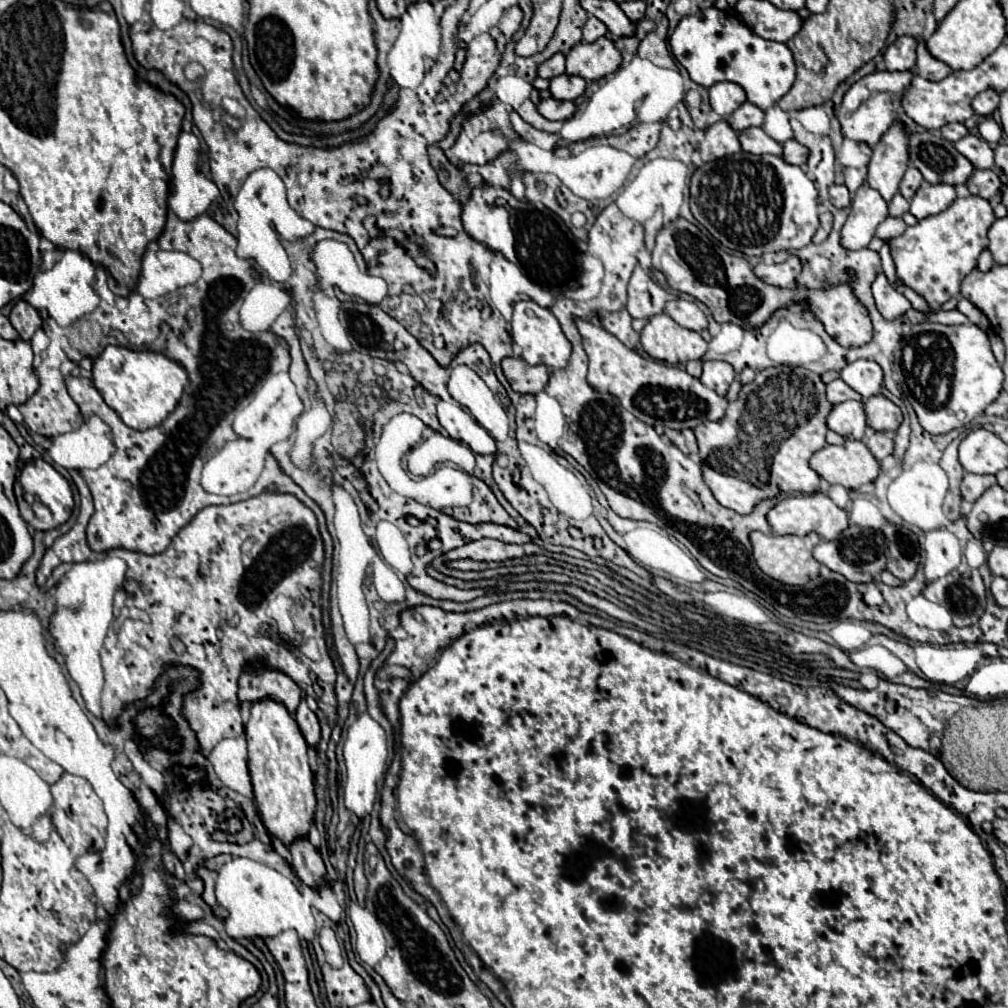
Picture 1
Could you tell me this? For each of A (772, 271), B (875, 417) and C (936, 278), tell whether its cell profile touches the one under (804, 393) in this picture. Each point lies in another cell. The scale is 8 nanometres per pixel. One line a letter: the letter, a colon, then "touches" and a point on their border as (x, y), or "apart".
A: apart
B: apart
C: apart

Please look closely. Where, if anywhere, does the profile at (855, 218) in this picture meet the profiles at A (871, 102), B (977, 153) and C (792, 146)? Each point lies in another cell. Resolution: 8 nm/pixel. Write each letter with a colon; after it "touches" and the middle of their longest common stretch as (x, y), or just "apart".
A: apart
B: apart
C: apart

